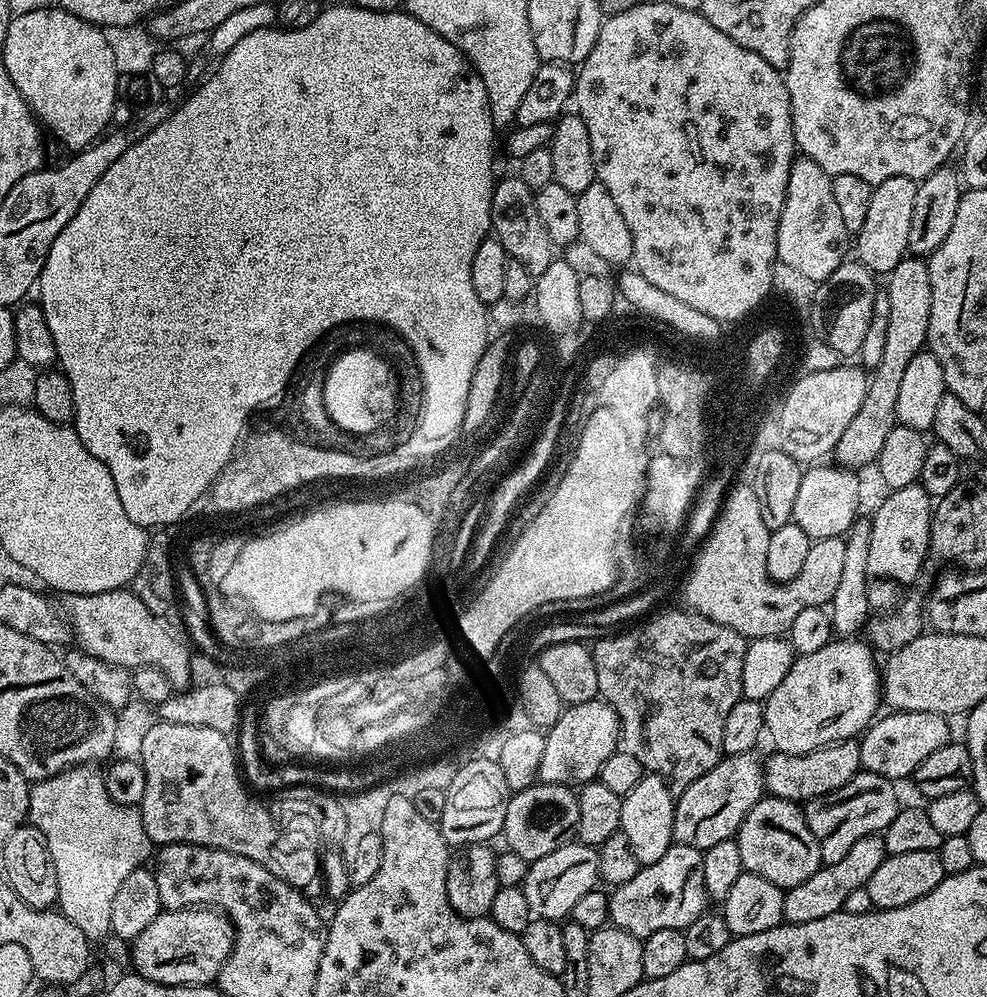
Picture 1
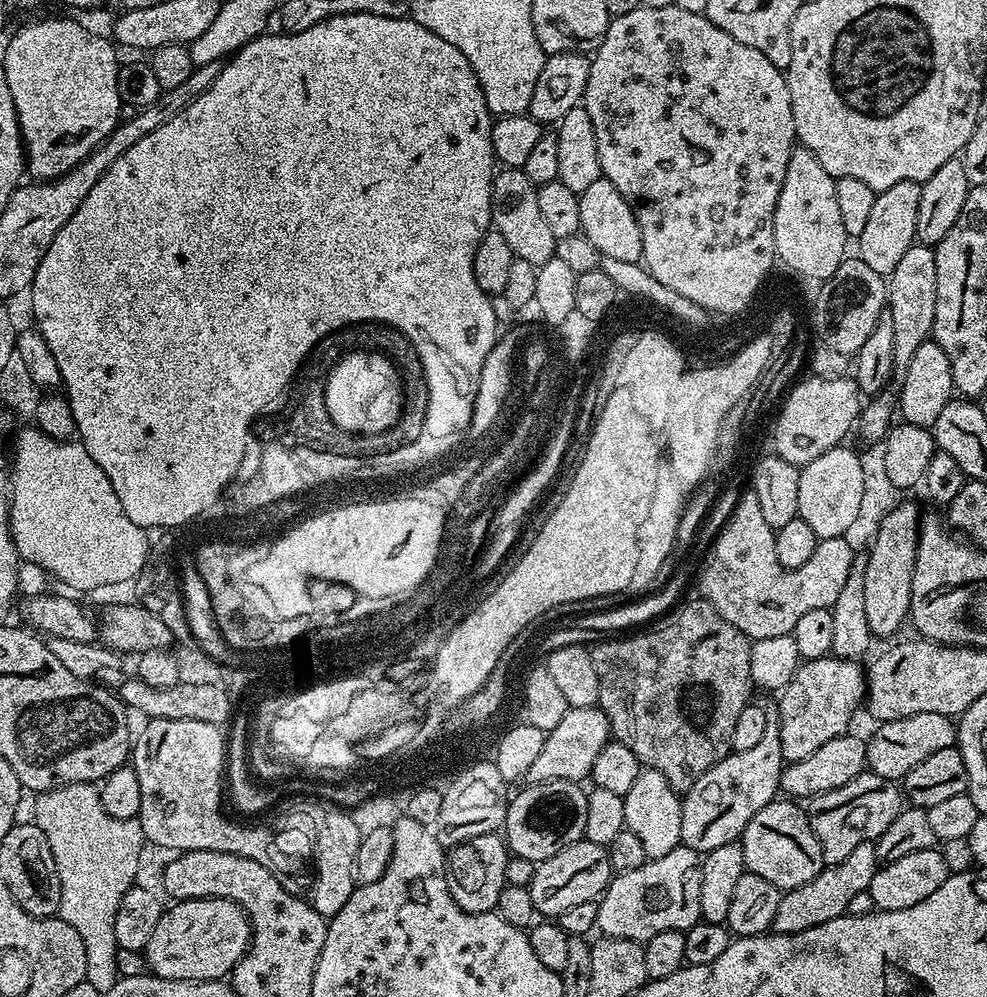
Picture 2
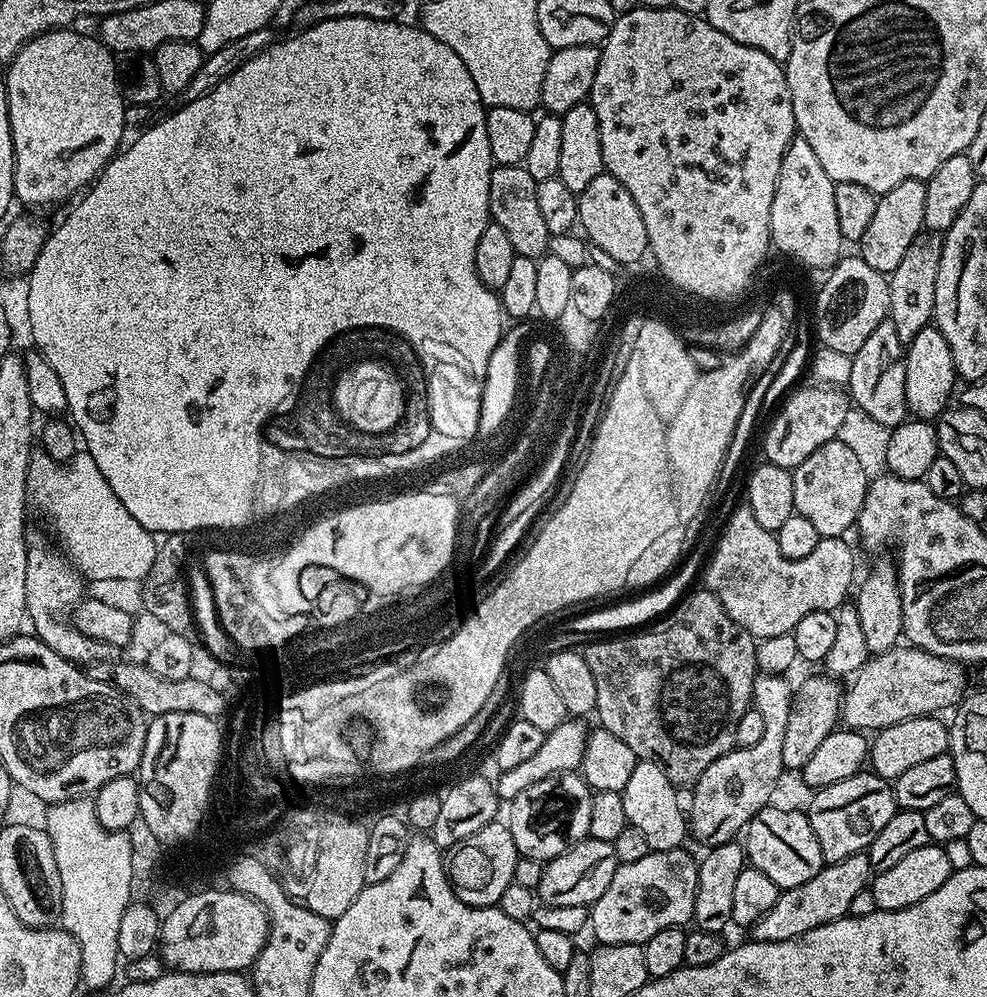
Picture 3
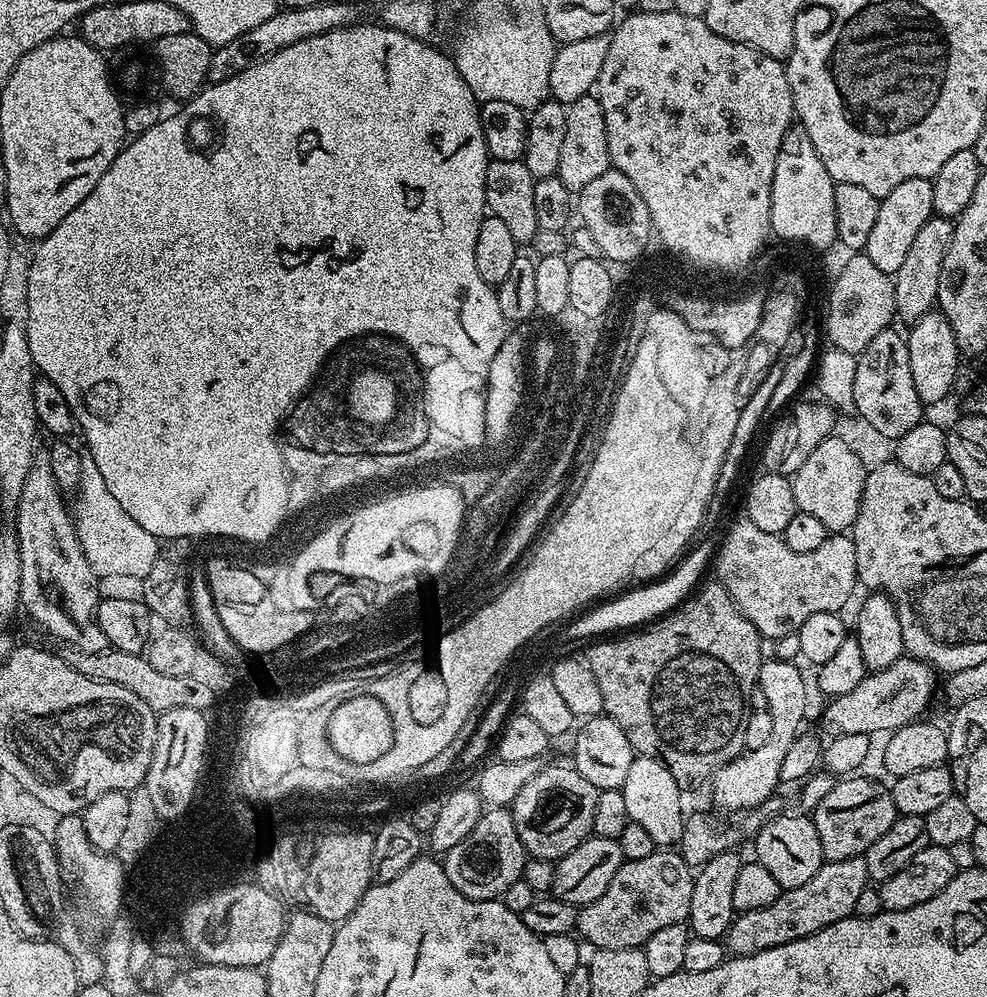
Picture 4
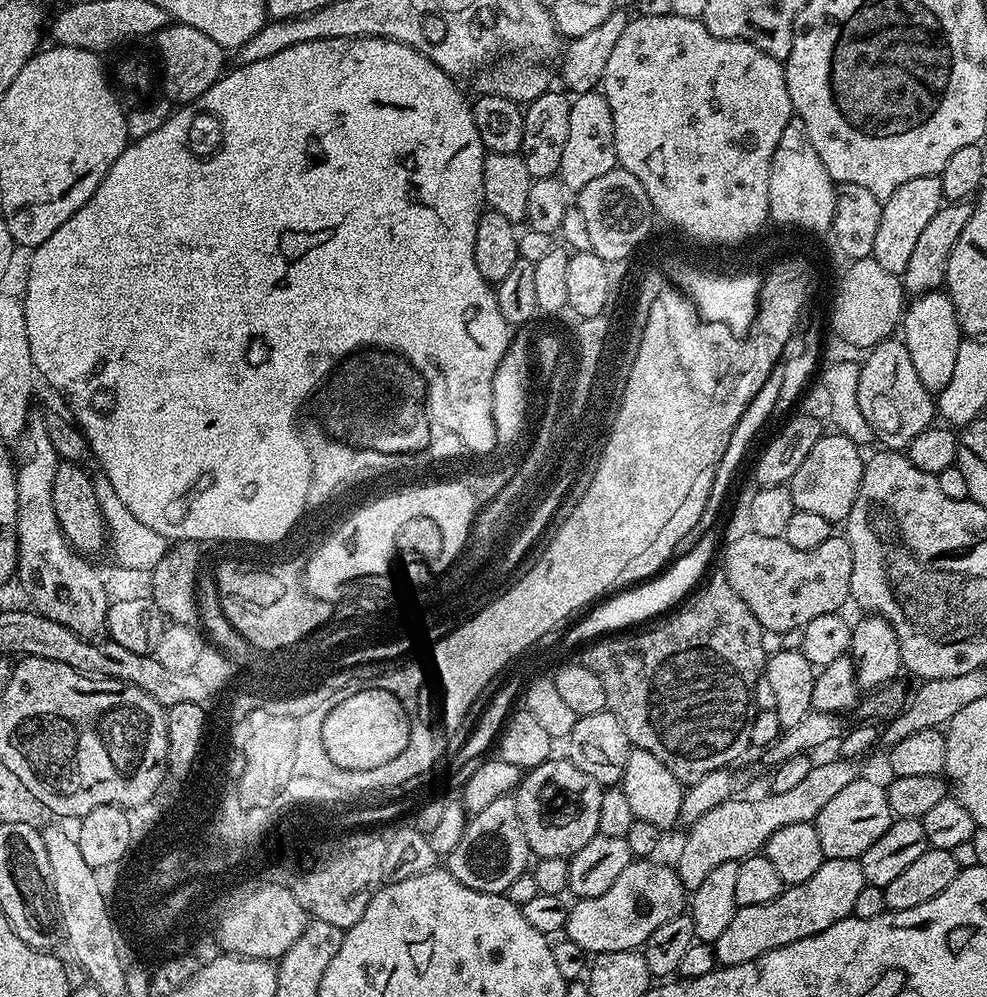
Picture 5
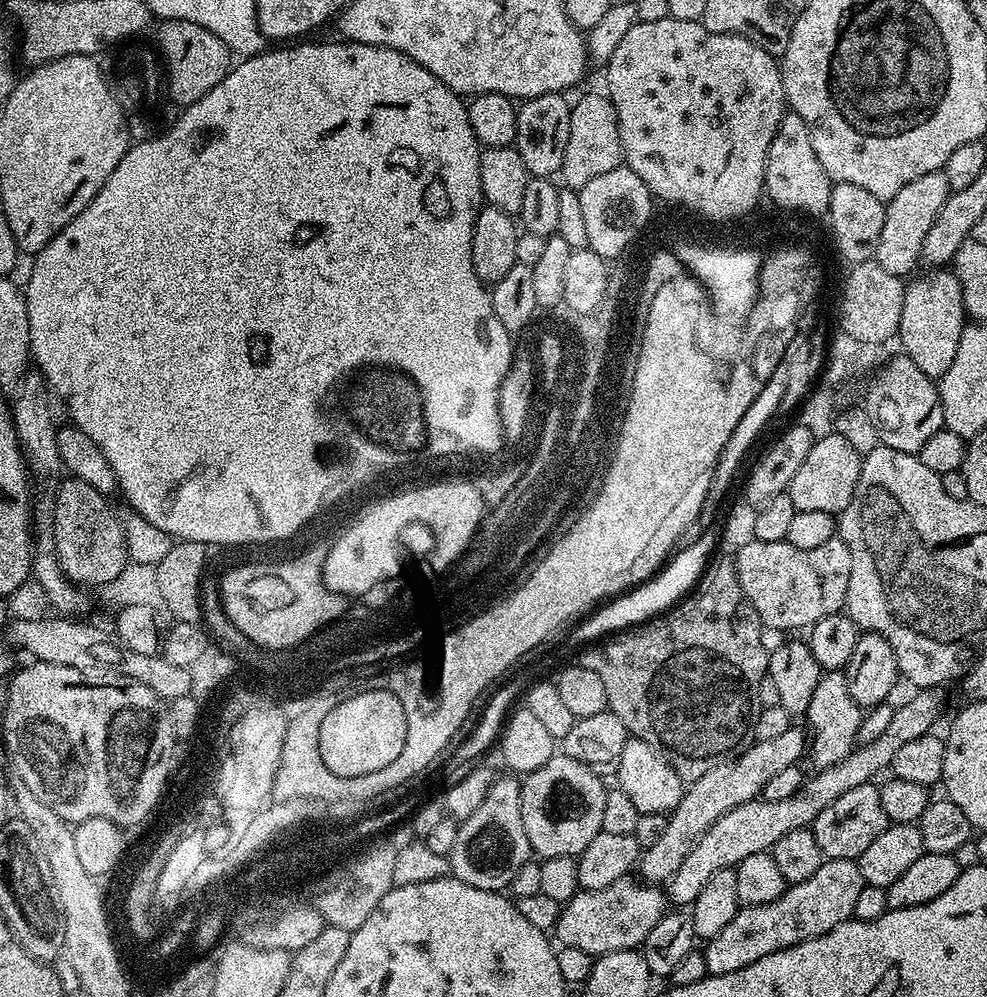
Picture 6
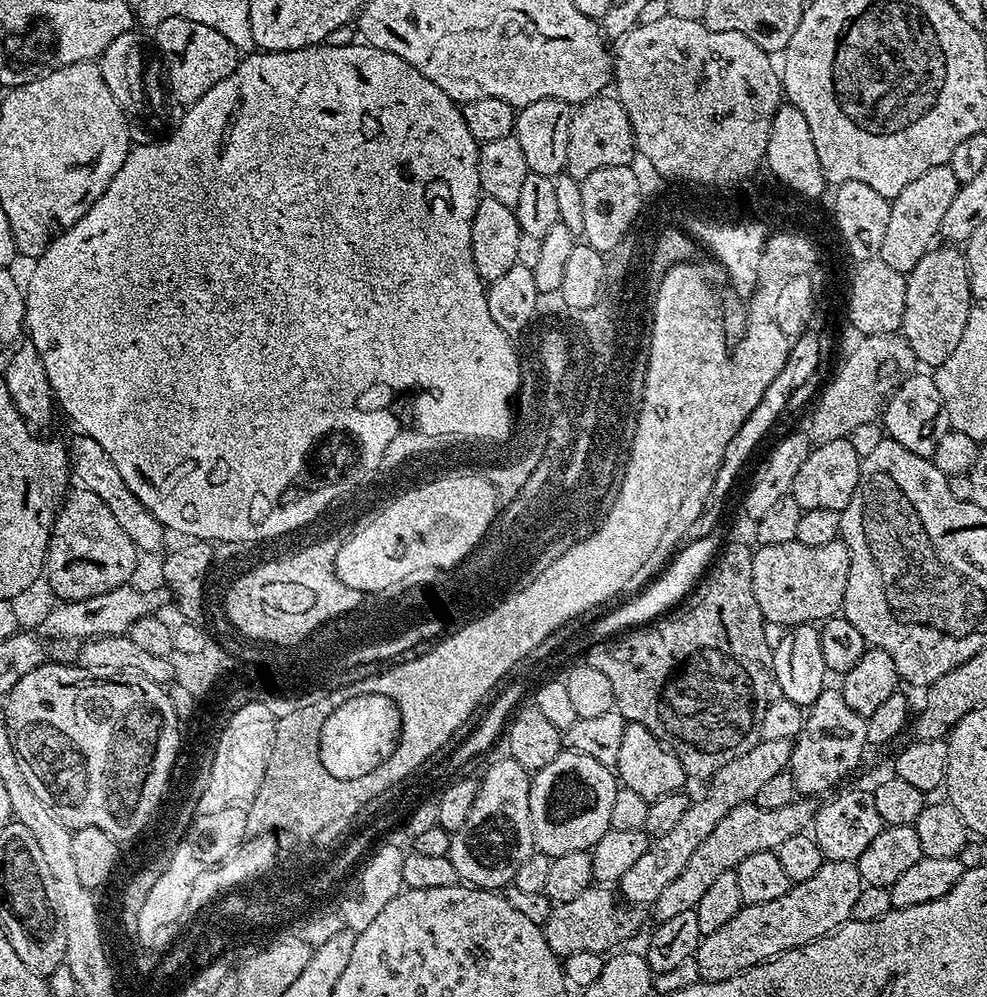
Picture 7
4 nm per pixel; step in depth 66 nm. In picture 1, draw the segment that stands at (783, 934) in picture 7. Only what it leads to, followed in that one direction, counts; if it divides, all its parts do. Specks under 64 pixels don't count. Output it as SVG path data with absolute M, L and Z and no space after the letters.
M883 835L858 838L858 842L854 842L854 846L850 846L850 850L840 861L824 864L817 872L810 874L810 878L806 878L806 882L798 882L798 886L785 891L785 921L790 924L815 922L818 918L826 918L830 914L841 911L846 902L846 894L868 885L870 878L874 875L874 870L878 870L878 866L882 866L882 862L888 856Z

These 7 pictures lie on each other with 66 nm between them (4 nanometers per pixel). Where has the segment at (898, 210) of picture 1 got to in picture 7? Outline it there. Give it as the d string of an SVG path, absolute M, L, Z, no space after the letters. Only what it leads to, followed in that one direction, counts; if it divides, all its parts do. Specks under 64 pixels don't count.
M947 163L934 166L934 170L926 170L926 174L914 178L914 182L910 182L910 186L906 186L906 190L902 190L902 194L890 202L890 219L879 260L886 262L886 266L891 266L893 270L905 274L912 272L914 266L918 266L918 262L922 262L924 255L937 243L942 218L960 186L958 178L954 178L954 170L950 170Z

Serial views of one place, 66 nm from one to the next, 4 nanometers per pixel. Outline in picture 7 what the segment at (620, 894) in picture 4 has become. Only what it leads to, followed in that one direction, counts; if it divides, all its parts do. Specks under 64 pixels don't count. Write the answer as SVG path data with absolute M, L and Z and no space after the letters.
M593 886L582 890L582 894L578 894L578 898L573 898L571 902L562 902L553 907L542 927L546 942L556 956L563 958L582 950L604 954L623 945L620 944L623 940L630 939L639 930L640 916L636 913L639 911L624 902L616 904L617 897L612 897L608 892L611 891L607 887Z

